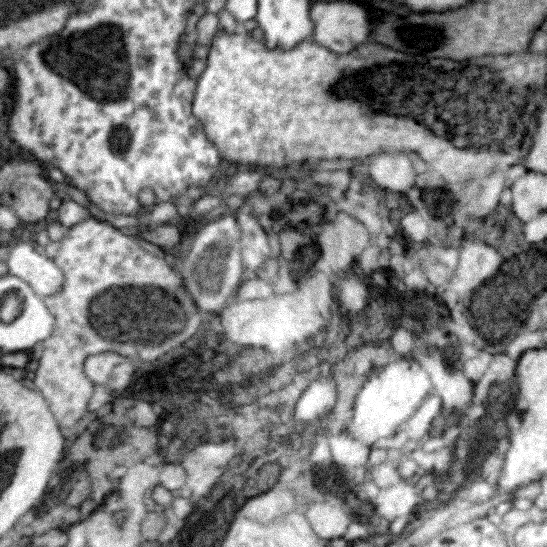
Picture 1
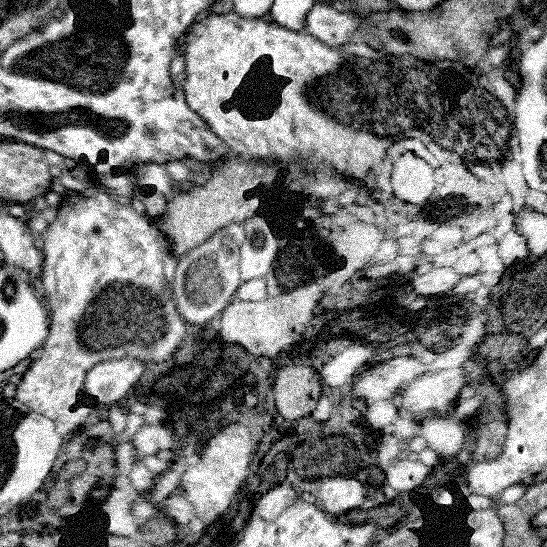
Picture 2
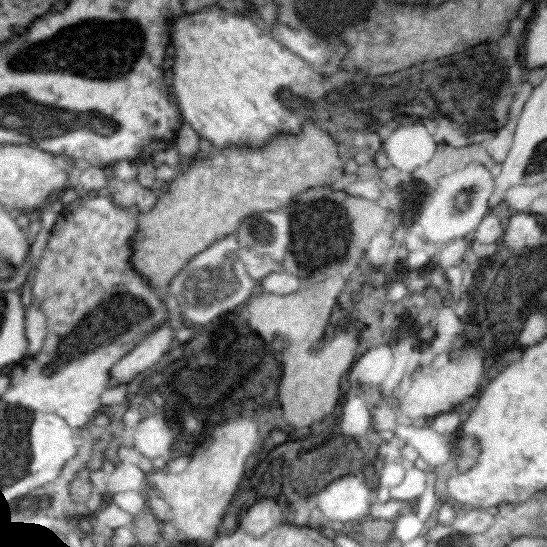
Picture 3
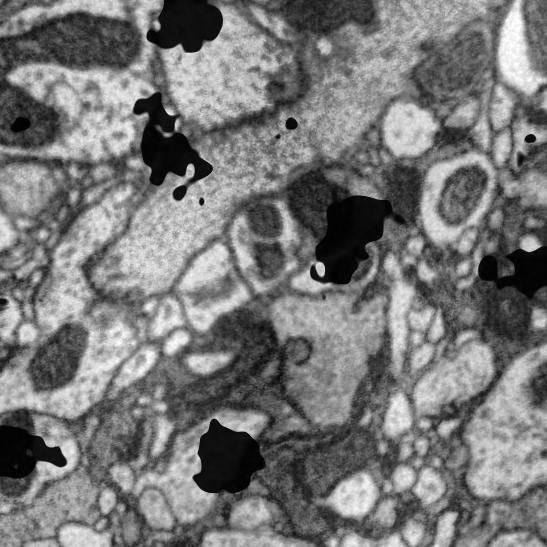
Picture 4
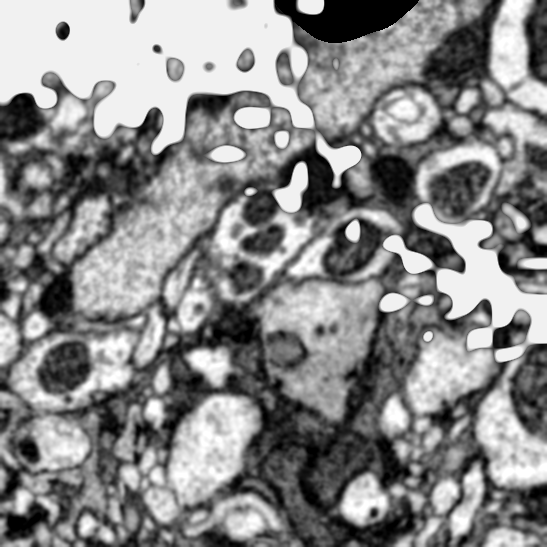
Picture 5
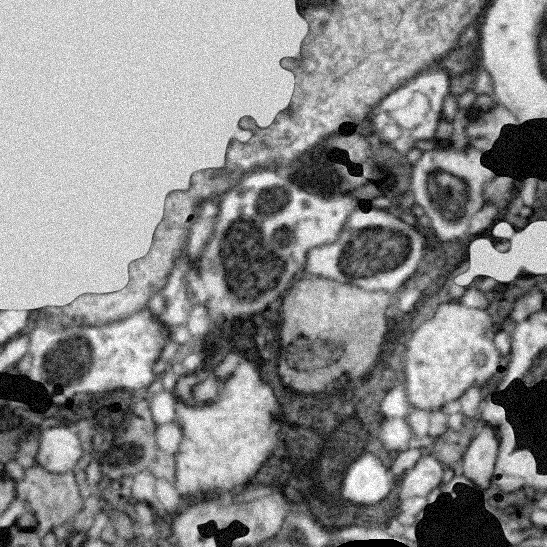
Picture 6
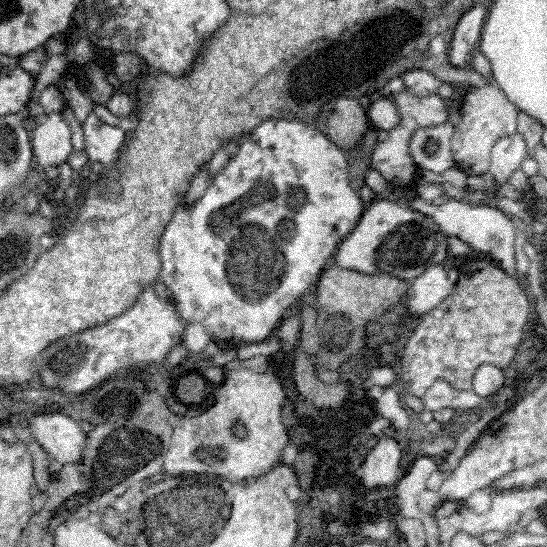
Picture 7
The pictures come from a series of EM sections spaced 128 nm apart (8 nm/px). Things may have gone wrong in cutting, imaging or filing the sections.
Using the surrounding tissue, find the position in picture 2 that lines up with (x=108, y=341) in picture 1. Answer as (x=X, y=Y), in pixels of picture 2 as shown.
(x=100, y=352)

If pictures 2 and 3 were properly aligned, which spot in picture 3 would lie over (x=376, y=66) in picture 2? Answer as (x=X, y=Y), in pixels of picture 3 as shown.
(x=381, y=81)

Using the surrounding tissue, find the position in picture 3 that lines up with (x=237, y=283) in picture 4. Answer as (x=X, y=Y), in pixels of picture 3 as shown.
(x=235, y=282)

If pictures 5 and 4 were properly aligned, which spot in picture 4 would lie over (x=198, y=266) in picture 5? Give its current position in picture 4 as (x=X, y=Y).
(x=205, y=262)

